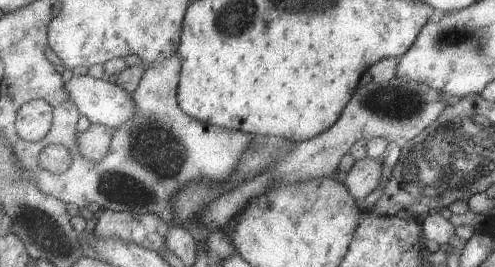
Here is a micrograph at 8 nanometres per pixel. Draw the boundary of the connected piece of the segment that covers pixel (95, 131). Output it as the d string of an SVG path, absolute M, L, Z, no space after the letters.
M91 124L85 132L77 136L78 154L90 164L98 164L100 160L104 160L104 156L108 155L113 132L108 126Z

